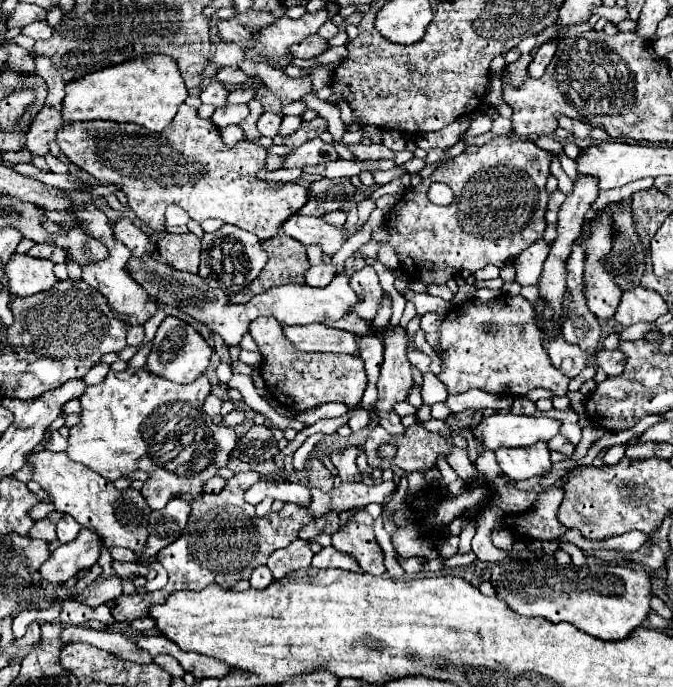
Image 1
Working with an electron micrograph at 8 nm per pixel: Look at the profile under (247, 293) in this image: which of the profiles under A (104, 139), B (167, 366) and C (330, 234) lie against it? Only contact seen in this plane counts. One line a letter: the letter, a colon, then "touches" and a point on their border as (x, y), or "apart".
A: touches (271, 237)
B: apart
C: touches (292, 238)

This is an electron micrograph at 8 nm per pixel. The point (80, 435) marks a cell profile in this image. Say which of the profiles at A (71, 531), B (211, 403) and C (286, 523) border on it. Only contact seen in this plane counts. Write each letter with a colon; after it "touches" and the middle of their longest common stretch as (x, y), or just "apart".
A: apart
B: touches (203, 409)
C: touches (197, 498)

